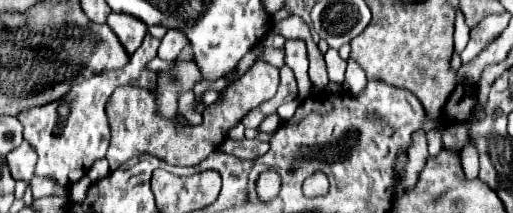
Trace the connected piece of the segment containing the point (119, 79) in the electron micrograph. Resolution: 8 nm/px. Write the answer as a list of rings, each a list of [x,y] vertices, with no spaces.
[[[146,35],[140,49],[134,55],[130,55],[130,61],[122,69],[100,73],[86,81],[80,81],[62,99],[22,111],[18,115],[20,123],[24,125],[24,139],[38,153],[38,163],[34,169],[36,177],[52,177],[58,185],[70,187],[88,173],[94,161],[106,155],[110,145],[106,101],[112,95],[112,91],[120,85],[138,85],[144,89],[156,87],[158,71],[150,71],[146,65],[150,59],[156,57],[158,45],[160,45],[158,39],[150,39],[150,35]]]

